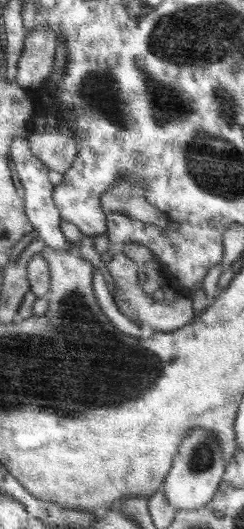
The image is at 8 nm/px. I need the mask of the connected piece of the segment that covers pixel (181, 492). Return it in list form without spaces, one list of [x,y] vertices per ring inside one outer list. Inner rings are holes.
[[[194,427],[181,442],[161,491],[176,509],[199,509],[212,500],[226,465],[216,435],[204,427]]]

